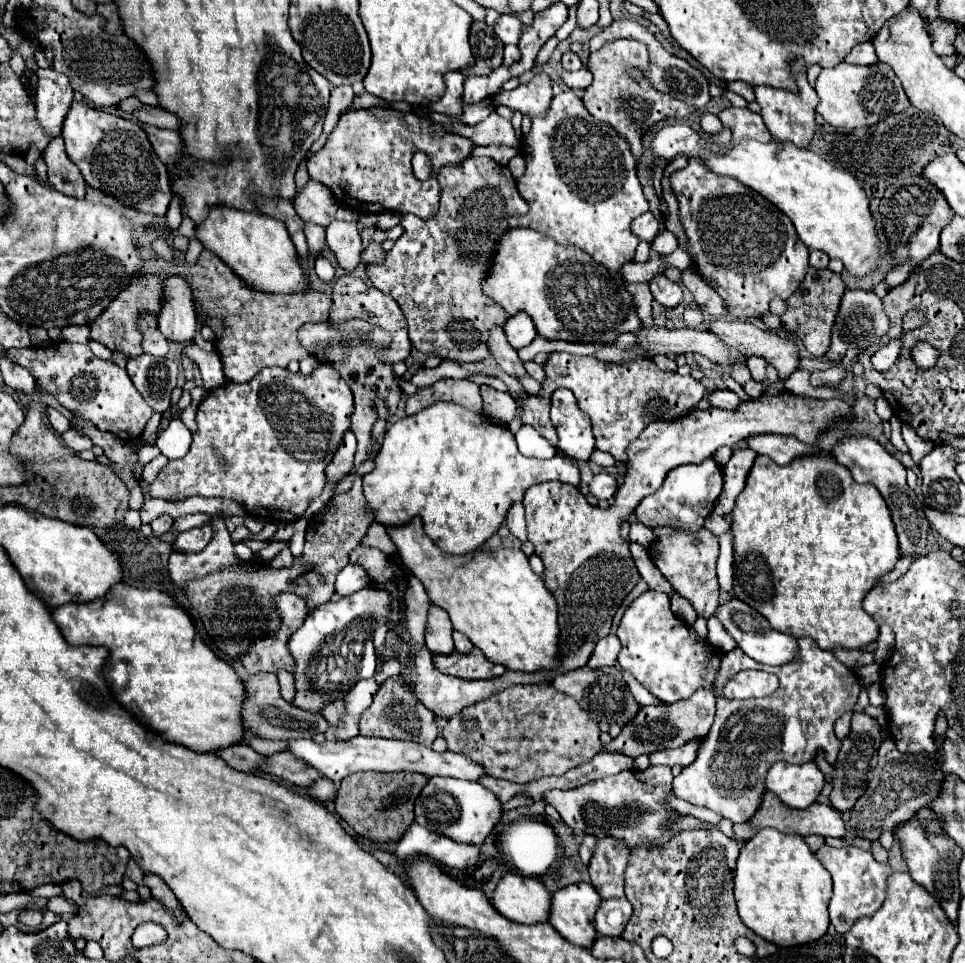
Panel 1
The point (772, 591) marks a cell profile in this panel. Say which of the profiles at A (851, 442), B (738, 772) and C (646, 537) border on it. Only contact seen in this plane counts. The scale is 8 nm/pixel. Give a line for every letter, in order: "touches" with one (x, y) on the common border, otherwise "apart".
A: touches (880, 495)
B: touches (815, 642)
C: apart

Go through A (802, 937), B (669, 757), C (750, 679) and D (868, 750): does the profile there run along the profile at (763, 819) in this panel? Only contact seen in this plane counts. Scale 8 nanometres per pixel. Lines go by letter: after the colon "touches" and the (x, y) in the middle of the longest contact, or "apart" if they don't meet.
A: touches (774, 829)
B: apart
C: apart
D: touches (834, 808)

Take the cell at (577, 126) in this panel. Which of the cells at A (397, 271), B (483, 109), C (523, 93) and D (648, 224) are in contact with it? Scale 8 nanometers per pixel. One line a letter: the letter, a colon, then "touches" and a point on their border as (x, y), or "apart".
A: touches (524, 199)
B: apart
C: touches (546, 110)
D: touches (632, 222)

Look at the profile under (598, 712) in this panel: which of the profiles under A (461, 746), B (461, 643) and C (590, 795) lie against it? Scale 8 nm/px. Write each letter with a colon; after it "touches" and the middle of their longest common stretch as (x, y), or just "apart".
A: touches (575, 700)
B: apart
C: apart

